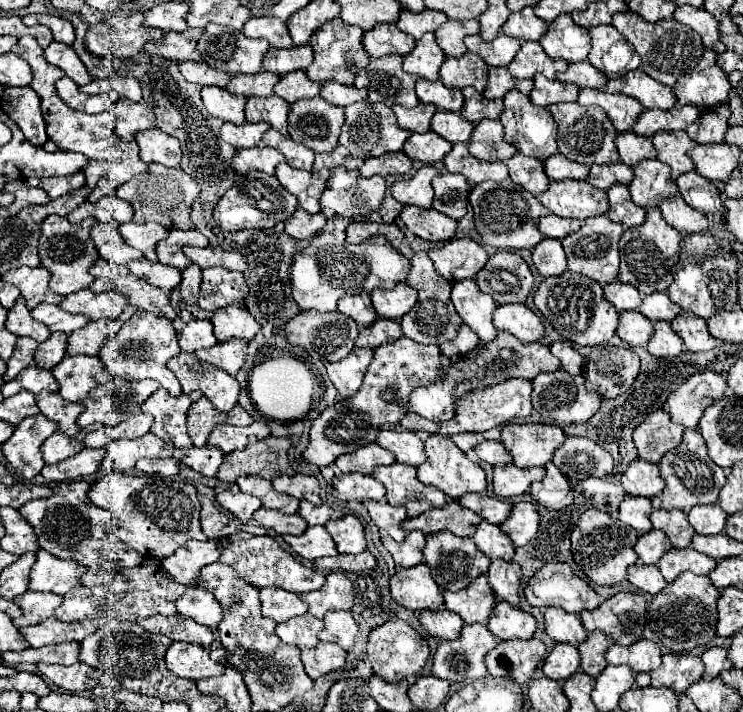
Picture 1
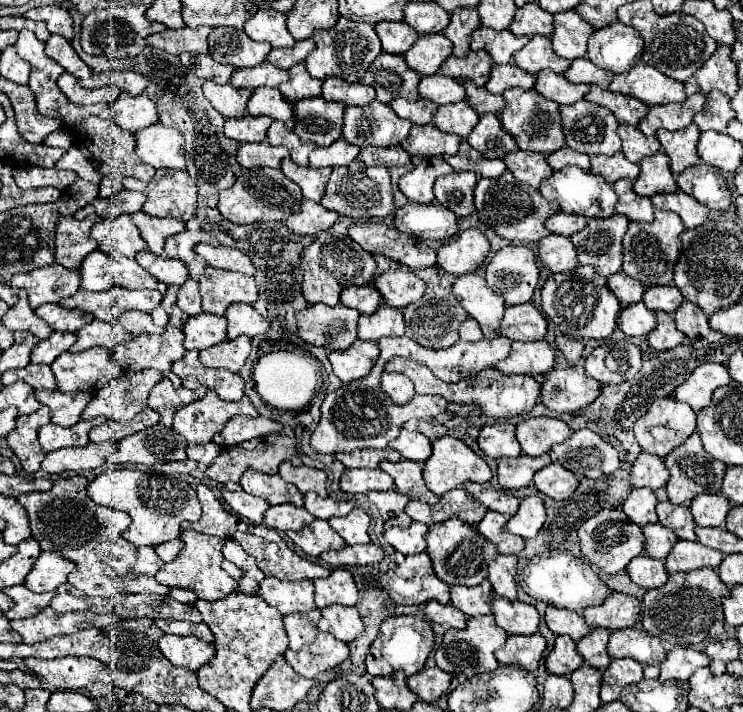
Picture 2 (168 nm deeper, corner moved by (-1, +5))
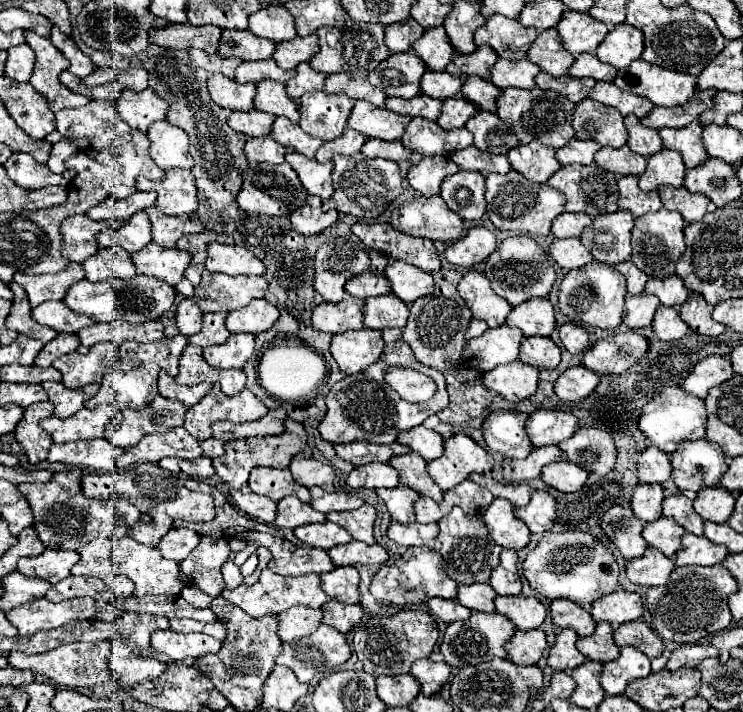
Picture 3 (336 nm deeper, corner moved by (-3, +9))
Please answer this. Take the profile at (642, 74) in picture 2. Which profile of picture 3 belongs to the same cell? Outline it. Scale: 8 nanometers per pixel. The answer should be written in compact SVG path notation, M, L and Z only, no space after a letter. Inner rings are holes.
M636 60L628 68L618 70L614 84L626 92L648 98L656 106L684 104L696 92L696 76L666 70L644 60Z

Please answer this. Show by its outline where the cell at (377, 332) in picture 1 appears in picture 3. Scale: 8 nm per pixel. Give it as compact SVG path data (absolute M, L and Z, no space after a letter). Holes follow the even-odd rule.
M392 292L376 298L366 298L364 326L374 330L404 328L408 314L410 314L408 306L400 302L400 298L396 298Z

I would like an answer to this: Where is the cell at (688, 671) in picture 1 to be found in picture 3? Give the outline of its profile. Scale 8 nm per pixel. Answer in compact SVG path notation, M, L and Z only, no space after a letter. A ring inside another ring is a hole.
M688 644L686 646L678 646L672 652L666 668L668 670L694 668L694 666L698 666L702 660L706 660L710 656L718 656L718 650L714 646L688 646Z

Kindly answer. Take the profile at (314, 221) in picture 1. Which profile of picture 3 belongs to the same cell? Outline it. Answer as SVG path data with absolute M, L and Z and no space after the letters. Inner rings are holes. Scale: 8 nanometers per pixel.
M308 196L306 204L300 210L296 210L296 214L292 214L290 220L294 230L300 234L320 234L338 220L338 212L324 212L322 200L316 196Z

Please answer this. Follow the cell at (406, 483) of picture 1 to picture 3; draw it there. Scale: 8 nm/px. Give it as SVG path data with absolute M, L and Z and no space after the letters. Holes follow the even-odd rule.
M408 452L390 460L390 464L400 472L400 482L404 486L416 488L418 494L430 496L434 502L440 502L444 492L442 488L430 478L426 470L426 460L418 452Z

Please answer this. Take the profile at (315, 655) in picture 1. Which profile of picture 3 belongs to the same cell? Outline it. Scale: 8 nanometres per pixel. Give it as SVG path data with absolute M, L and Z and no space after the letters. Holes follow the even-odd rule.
M320 624L320 628L296 642L282 644L282 654L276 664L288 666L300 682L312 682L318 674L344 664L350 658L350 648L338 630Z

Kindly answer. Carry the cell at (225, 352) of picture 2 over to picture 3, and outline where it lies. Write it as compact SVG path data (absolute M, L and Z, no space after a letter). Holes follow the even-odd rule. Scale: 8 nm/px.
M230 334L220 346L204 348L204 360L216 368L244 368L254 352L254 334Z

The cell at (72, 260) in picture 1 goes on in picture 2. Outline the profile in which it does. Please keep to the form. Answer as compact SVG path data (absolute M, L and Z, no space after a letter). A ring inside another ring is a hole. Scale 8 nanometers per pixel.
M90 214L84 220L76 220L74 216L62 216L56 226L56 250L54 258L60 266L68 270L80 270L84 258L94 252L98 246L90 238L90 228L100 218Z

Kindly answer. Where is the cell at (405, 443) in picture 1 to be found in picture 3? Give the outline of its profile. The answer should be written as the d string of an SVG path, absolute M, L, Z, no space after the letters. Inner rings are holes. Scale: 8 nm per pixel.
M416 426L412 430L404 430L398 434L400 444L408 444L414 452L424 456L428 462L440 458L444 454L444 440L438 432L428 430L424 426Z

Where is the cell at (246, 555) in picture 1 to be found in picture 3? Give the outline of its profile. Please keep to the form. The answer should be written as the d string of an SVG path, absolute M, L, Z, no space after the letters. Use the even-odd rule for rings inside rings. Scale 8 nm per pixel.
M252 532L248 538L252 544L250 548L266 546L272 552L272 560L268 564L270 570L282 576L302 576L302 574L324 574L334 568L330 556L322 548L310 548L310 546L292 546L290 542L272 536L272 534L258 534Z

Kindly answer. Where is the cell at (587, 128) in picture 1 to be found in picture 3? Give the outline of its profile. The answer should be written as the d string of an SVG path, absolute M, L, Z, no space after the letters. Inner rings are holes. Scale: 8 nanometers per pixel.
M590 98L576 104L574 122L578 140L594 140L600 146L620 148L626 144L626 128L616 108L604 106Z

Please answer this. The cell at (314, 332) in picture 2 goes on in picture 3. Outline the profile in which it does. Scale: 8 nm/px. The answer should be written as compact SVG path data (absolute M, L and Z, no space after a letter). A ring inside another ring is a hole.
M346 296L338 304L320 304L312 312L312 326L322 332L340 334L344 330L360 330L364 316L364 300Z

